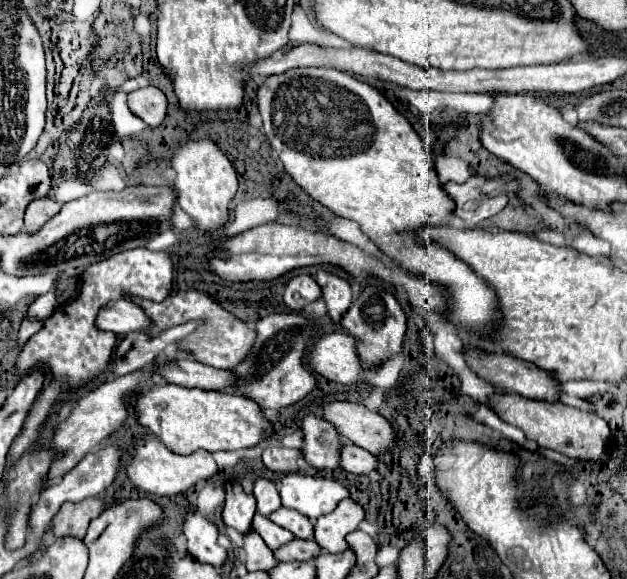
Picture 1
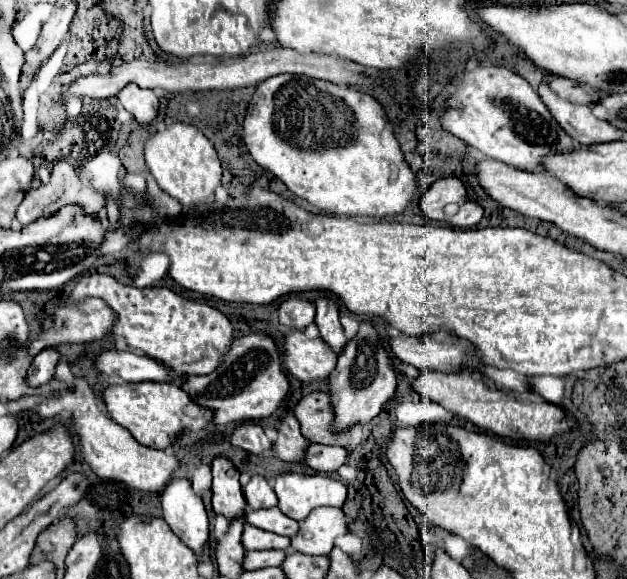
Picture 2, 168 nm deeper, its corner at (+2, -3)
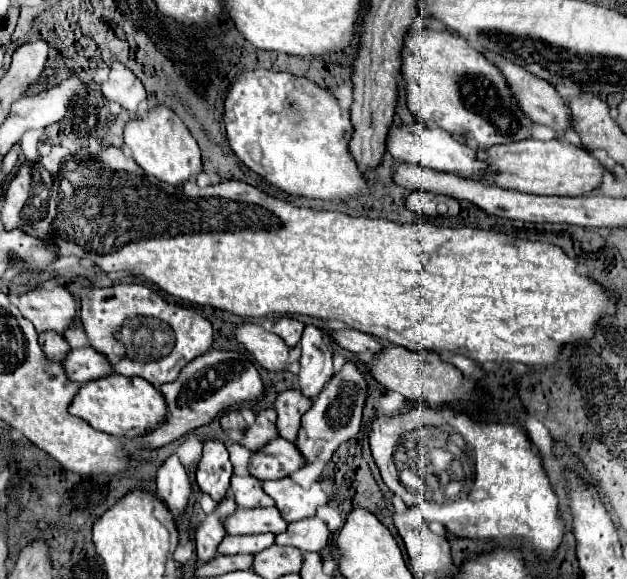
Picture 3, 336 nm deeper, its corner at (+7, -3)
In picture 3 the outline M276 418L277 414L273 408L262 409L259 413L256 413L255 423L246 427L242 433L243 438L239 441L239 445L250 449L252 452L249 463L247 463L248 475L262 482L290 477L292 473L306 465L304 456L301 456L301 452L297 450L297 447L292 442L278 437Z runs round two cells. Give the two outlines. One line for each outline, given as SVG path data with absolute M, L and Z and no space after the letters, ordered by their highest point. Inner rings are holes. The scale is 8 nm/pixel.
M273 408L262 409L256 413L255 423L246 427L239 445L255 452L272 439L277 439L276 418L277 414Z
M277 436L277 439L272 439L260 450L251 453L247 471L248 475L263 482L290 477L305 465L304 456L301 456L297 447Z

